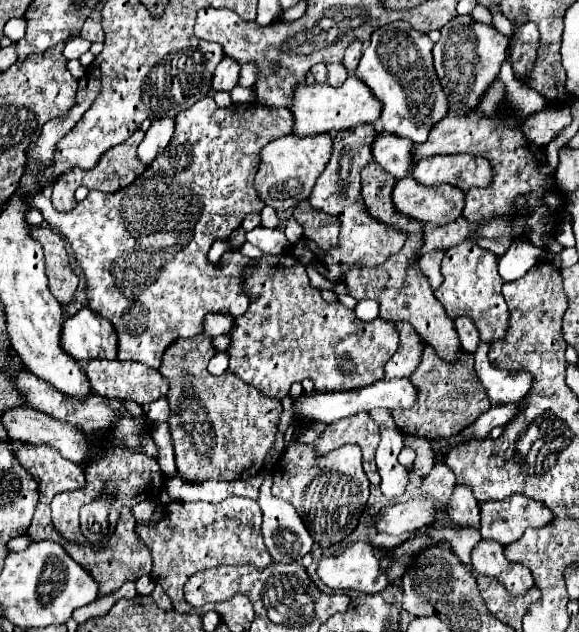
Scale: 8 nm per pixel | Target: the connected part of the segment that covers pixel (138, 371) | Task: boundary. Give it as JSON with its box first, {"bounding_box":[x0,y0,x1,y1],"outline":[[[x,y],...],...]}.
{"bounding_box":[87,360,169,404],"outline":[[[89,360],[87,362],[87,376],[91,378],[93,392],[103,398],[119,398],[119,400],[131,400],[135,404],[149,404],[159,400],[167,394],[169,382],[159,374],[159,370],[153,370],[149,366],[143,366],[139,362],[121,362],[121,360]]]}

